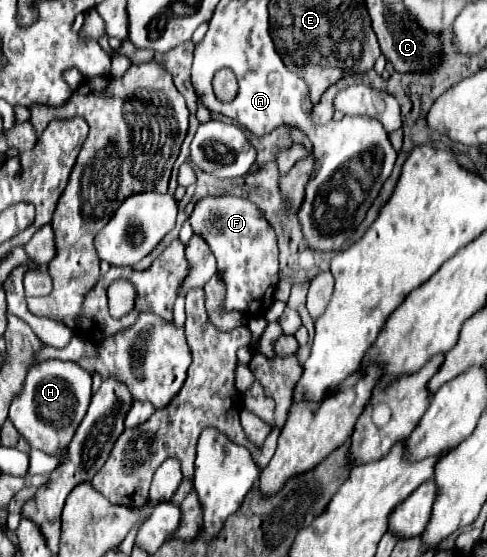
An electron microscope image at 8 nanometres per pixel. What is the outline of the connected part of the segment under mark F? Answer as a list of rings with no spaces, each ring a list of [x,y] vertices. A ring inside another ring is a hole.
[[[208,196],[196,202],[190,214],[194,236],[202,236],[218,260],[218,274],[226,284],[222,308],[244,314],[260,314],[274,302],[278,284],[278,246],[274,228],[260,208],[242,196]]]

